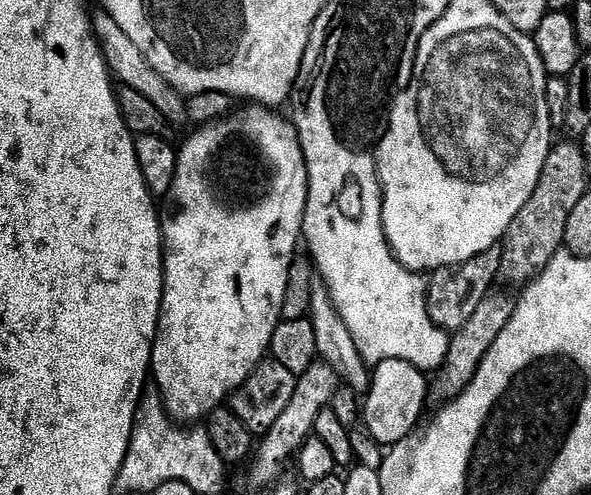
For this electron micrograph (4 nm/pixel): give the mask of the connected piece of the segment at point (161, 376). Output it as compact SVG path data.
M249 106L246 112L236 112L198 127L194 131L197 133L185 145L180 145L173 189L164 201L165 209L162 207L159 212L165 254L165 293L161 303L161 317L157 323L157 337L153 343L151 380L161 394L161 402L166 412L177 422L197 422L208 417L210 412L222 407L247 382L257 365L266 359L271 338L282 321L283 294L287 294L289 267L293 264L294 256L298 255L297 243L300 245L303 240L305 207L309 198L309 171L296 128L286 117L284 120L283 117L276 116L273 113L276 111L265 106Z

